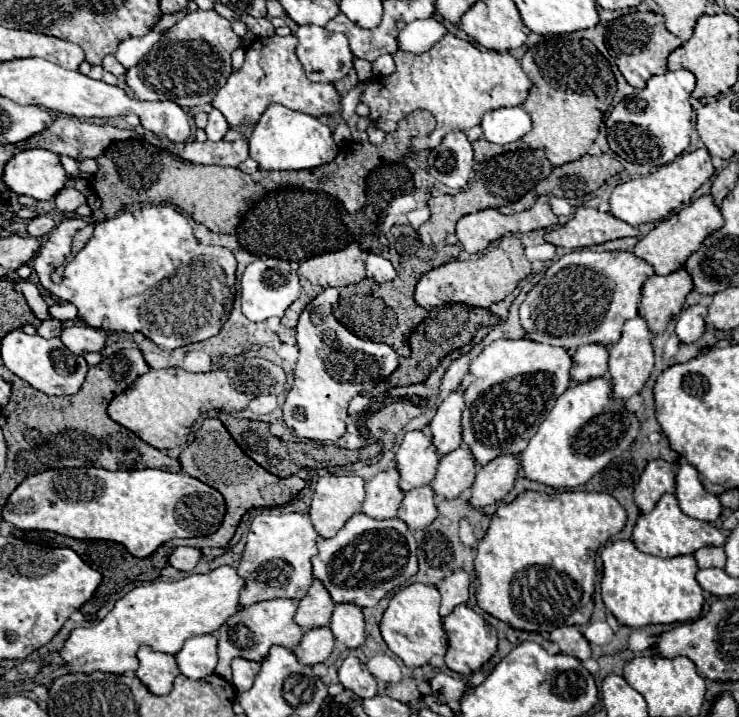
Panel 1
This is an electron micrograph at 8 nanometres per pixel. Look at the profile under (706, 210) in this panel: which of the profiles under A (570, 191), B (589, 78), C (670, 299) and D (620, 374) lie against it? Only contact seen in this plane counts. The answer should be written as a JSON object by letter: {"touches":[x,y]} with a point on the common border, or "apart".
{"A":"apart","B":"apart","C":{"touches":[669,273]},"D":"apart"}

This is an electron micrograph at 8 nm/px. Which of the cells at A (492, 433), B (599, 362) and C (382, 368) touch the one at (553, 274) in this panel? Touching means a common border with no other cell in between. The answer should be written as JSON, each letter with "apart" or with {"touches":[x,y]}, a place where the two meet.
{"A":{"touches":[549,343]},"B":{"touches":[590,343]},"C":"apart"}

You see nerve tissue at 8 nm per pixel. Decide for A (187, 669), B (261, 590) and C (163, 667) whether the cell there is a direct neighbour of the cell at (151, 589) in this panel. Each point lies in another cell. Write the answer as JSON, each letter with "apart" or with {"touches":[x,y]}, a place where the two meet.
{"A":{"touches":[192,637]},"B":{"touches":[244,584]},"C":{"touches":[153,649]}}

